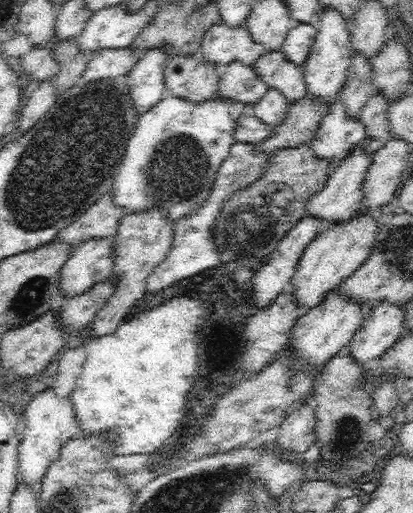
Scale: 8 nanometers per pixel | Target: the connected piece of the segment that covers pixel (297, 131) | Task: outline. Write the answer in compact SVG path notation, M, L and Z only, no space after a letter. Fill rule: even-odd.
M306 93L303 99L291 104L286 119L273 129L272 135L258 144L258 152L274 156L279 150L311 142L328 109L328 102Z

